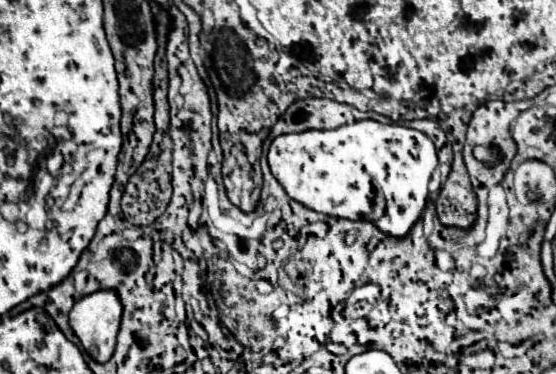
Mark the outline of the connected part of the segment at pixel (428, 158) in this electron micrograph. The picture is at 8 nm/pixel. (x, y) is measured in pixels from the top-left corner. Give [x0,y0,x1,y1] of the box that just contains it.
[269,120,437,238]

